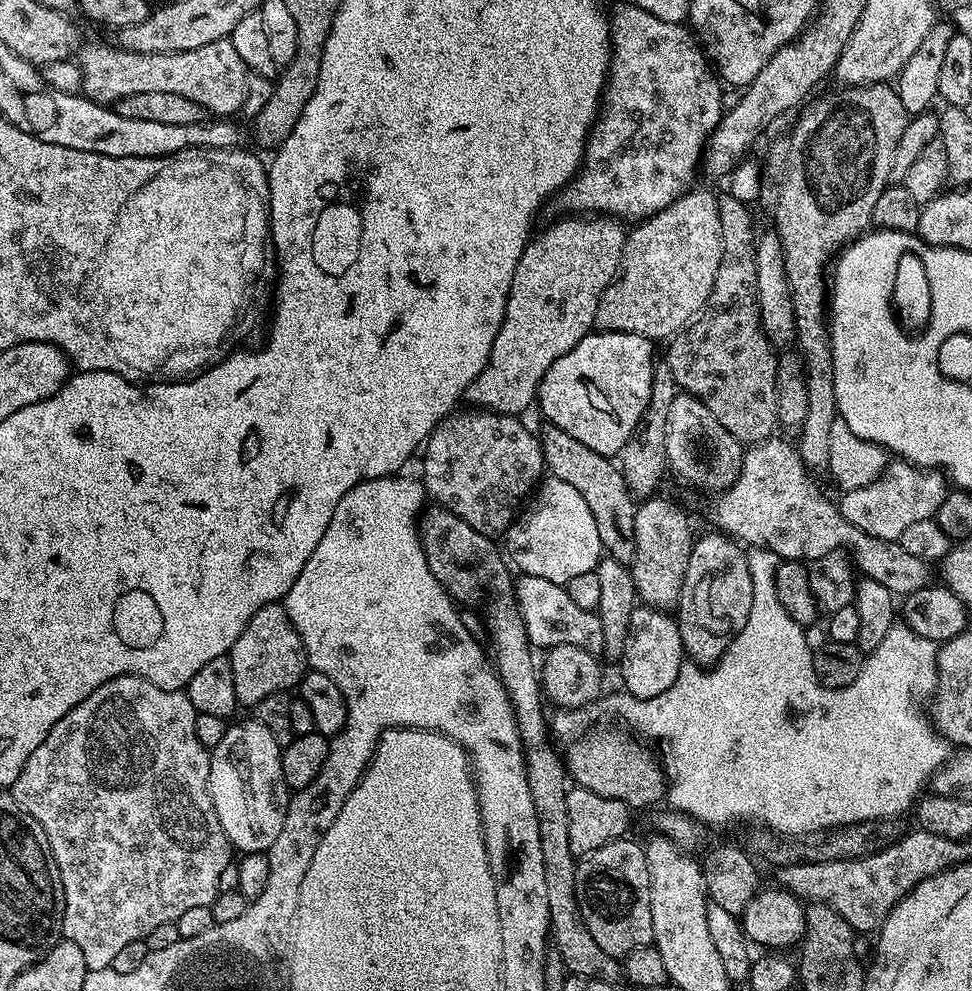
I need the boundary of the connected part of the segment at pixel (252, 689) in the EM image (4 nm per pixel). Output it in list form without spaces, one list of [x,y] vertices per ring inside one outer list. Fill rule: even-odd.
[[[277,602],[262,606],[254,618],[238,634],[230,659],[234,674],[234,694],[237,705],[254,706],[275,692],[288,692],[299,685],[308,668],[308,656],[304,653],[304,643],[290,622],[288,611],[283,603]]]

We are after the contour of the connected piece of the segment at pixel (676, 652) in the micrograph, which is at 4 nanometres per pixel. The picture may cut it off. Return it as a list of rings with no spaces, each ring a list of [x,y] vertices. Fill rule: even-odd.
[[[637,605],[631,612],[623,654],[618,662],[625,693],[639,700],[656,698],[677,681],[685,662],[681,631],[678,630],[675,617],[663,609]]]

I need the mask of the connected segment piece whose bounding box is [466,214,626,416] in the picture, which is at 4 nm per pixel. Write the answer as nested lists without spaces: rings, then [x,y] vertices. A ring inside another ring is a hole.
[[[572,214],[564,219],[568,220],[550,225],[545,232],[537,231],[518,258],[498,338],[494,338],[494,346],[482,374],[474,378],[466,393],[466,400],[472,403],[469,405],[477,409],[499,412],[501,416],[520,416],[531,404],[533,407],[546,370],[550,370],[562,354],[574,350],[574,346],[593,331],[600,296],[621,271],[626,228],[619,219],[607,214]]]

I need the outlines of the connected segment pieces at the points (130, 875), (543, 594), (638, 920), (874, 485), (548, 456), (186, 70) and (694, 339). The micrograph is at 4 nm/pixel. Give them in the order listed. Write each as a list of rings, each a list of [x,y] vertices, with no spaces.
[[[119,676],[98,686],[98,690],[90,694],[90,698],[78,702],[78,706],[74,706],[70,714],[54,722],[54,730],[50,730],[42,746],[38,746],[38,750],[34,750],[30,758],[26,758],[22,774],[18,774],[12,784],[10,791],[18,806],[23,812],[30,814],[30,818],[37,820],[42,830],[46,830],[54,862],[58,862],[58,874],[62,878],[64,891],[62,936],[63,939],[74,942],[78,950],[82,950],[82,958],[86,958],[89,972],[111,968],[114,954],[118,954],[118,950],[122,950],[126,942],[146,940],[147,935],[159,925],[176,921],[178,914],[183,914],[194,906],[211,906],[218,892],[218,878],[222,878],[222,869],[233,859],[234,849],[218,822],[218,814],[208,793],[210,752],[198,740],[197,715],[187,691],[171,692],[162,686],[154,686],[154,682],[150,682],[145,676]]]
[[[521,575],[515,581],[514,587],[529,644],[541,650],[569,644],[570,646],[582,646],[588,652],[595,654],[603,653],[604,631],[600,617],[595,611],[582,610],[577,606],[570,598],[565,585],[546,582],[546,578]]]
[[[629,838],[611,840],[576,865],[576,897],[584,925],[606,954],[623,958],[654,940],[650,914],[650,870],[643,847]]]
[[[896,458],[869,485],[845,491],[841,500],[838,500],[838,507],[850,526],[858,526],[858,530],[874,538],[899,541],[906,526],[933,519],[949,491],[950,484],[945,473],[918,468],[906,460]]]
[[[545,427],[545,432],[539,433],[540,445],[544,451],[544,466],[551,475],[557,476],[562,482],[574,486],[586,506],[590,506],[590,514],[594,514],[594,524],[598,526],[600,547],[618,562],[631,565],[636,557],[636,542],[634,540],[634,518],[638,507],[632,491],[626,486],[624,475],[619,467],[609,457],[590,450],[578,438],[570,438],[566,430]]]
[[[231,39],[198,46],[198,50],[166,54],[128,52],[112,44],[92,44],[89,48],[84,46],[79,49],[78,63],[84,79],[82,92],[88,99],[112,106],[130,94],[166,90],[170,94],[182,94],[182,98],[198,102],[198,106],[216,118],[232,118],[240,112],[249,71],[235,52]]]
[[[730,194],[721,195],[718,199],[718,208],[720,210],[720,221],[722,222],[722,242],[724,249],[722,250],[722,262],[718,266],[718,278],[714,278],[714,286],[712,293],[707,302],[704,311],[688,325],[682,332],[677,332],[671,337],[670,343],[667,345],[668,356],[666,362],[670,366],[670,374],[674,374],[677,389],[696,396],[703,402],[708,409],[714,414],[714,418],[718,418],[718,422],[722,422],[722,426],[726,426],[726,430],[730,430],[730,434],[734,434],[734,438],[741,442],[759,442],[767,440],[773,435],[772,431],[777,431],[778,421],[776,418],[776,362],[777,353],[774,351],[774,345],[768,341],[768,336],[764,332],[764,327],[760,321],[760,311],[758,310],[758,298],[756,297],[756,250],[755,243],[758,239],[758,232],[752,229],[752,212],[745,201],[734,198]]]

